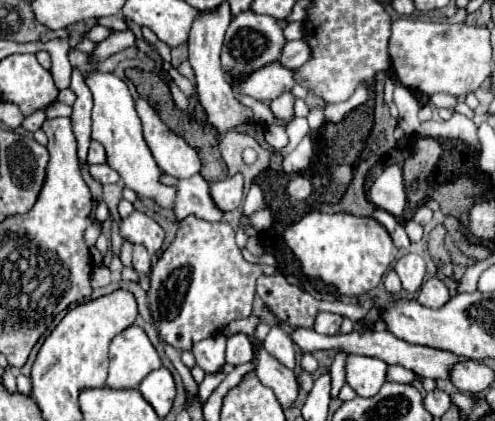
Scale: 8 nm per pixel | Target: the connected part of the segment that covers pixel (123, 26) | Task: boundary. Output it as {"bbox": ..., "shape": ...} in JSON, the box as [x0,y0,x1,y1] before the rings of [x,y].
{"bbox":[97,16,128,31],"shape":[[[118,16],[101,17],[97,21],[98,25],[112,28],[116,31],[124,31],[128,29],[126,21]]]}

